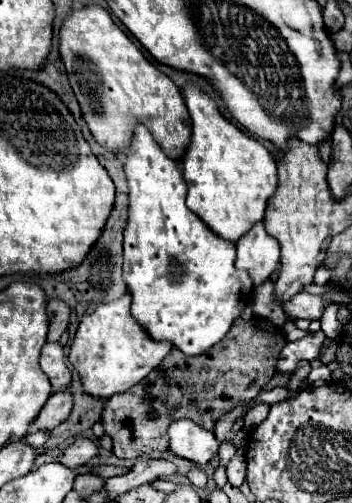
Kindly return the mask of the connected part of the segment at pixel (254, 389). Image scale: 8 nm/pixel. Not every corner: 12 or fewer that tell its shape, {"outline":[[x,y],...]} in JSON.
{"outline":[[239,317],[203,355],[173,347],[105,401],[119,459],[165,451],[181,417],[213,431],[271,381],[283,331]]}

